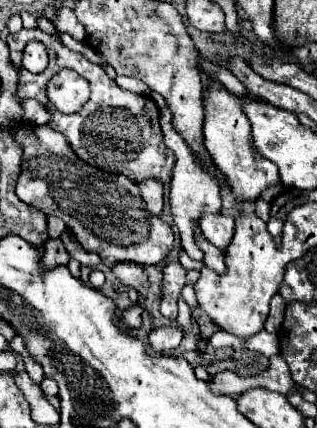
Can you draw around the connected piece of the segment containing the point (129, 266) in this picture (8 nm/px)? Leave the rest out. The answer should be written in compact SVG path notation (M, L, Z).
M116 262L112 266L112 272L128 288L128 296L134 302L138 302L140 290L150 290L148 272L146 272L144 266L136 264L136 262Z

